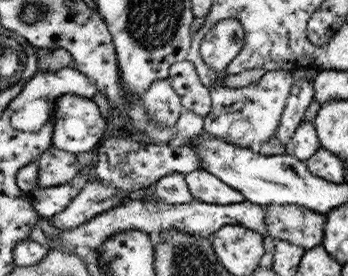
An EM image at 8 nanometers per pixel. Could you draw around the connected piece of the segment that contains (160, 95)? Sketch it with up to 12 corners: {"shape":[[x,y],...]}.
{"shape":[[169,78],[146,89],[148,119],[175,126],[183,112]]}

